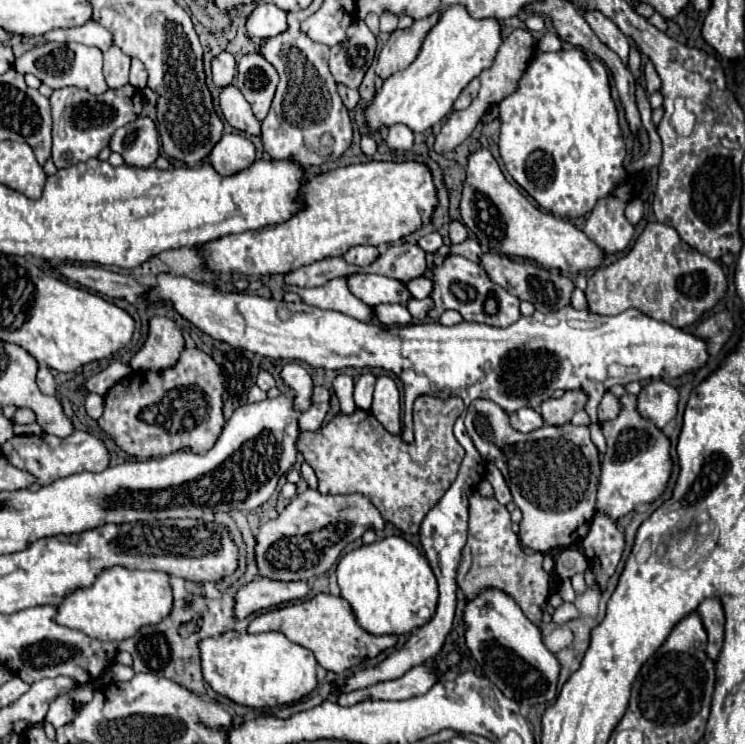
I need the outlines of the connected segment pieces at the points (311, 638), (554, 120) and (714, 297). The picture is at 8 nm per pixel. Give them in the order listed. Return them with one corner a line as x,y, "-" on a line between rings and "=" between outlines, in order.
317,595
309,601
285,605
257,615
249,625
249,633
265,633
265,631
281,631
289,641
313,651
317,663
333,673
343,673
349,667
359,665
363,659
379,655
379,651
397,643
397,637
391,635
375,637
373,633
367,633
357,623
349,603
343,597
333,597
333,595
=
571,47
535,57
521,77
519,89
499,103
499,151
505,169
539,207
559,217
587,215
601,197
609,195
609,191
627,177
623,169
627,151
621,137
619,115
611,99
608,69
597,58
590,62
581,50
=
649,223
645,227
645,231
641,233
641,237
637,239
637,243
633,245
633,249
625,257
617,259
615,263
611,263
607,267
599,267
589,277
587,289
585,289
589,309
593,313
619,315
625,309
635,307
653,319
673,323
673,327
693,325
705,311
715,307
725,297
725,293
727,293
727,279
725,279
721,265
717,261
709,259
707,255
701,255
693,247
689,247
685,241
681,241
677,231
665,223

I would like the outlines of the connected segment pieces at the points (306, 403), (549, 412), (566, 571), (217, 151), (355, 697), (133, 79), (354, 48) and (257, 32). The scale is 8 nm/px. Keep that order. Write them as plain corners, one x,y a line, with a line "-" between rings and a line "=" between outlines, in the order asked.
289,363
281,371
281,377
295,393
295,407
299,411
307,411
311,407
311,397
313,397
313,381
309,379
309,373
301,365
=
583,389
565,391
565,395
559,399
551,397
551,399
543,401
541,415
547,425
563,425
563,423
571,421
571,417
585,407
587,399
589,399
589,395
=
565,549
557,561
555,561
555,571
559,577
573,577
575,573
585,573
589,567
585,555
577,549
=
225,133
221,143
213,147
213,155
209,155
209,163
221,175
233,175
243,171
255,161
255,147
249,137
239,133
=
361,690
353,691
349,694
341,693
337,697
337,703
341,706
351,706
368,699
368,696
=
133,59
131,61
131,77
129,77
129,83
133,87
137,87
139,91
145,89
145,85
147,85
147,71
145,71
145,67
143,67
143,63
139,59
=
357,19
353,27
349,27
349,35
345,43
339,43
331,49
329,69
337,83
357,89
371,67
375,53
375,35
367,29
367,25
=
259,3
247,19
247,31
255,41
275,37
287,31
287,13
273,3

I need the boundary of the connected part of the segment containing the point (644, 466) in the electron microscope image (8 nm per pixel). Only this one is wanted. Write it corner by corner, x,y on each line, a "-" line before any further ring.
625,393
621,397
623,409
617,419
603,421
601,431
607,439
607,453
601,463
601,485
597,493
597,511
607,513
611,519
619,519
635,509
639,503
651,503
659,499
671,479
671,441
655,427
655,423
637,411
637,397

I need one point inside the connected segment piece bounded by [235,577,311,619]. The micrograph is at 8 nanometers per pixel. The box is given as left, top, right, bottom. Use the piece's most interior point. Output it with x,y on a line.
260,594

